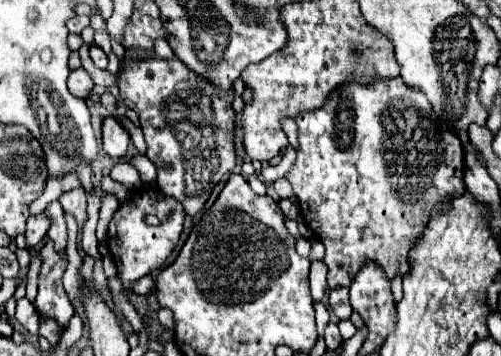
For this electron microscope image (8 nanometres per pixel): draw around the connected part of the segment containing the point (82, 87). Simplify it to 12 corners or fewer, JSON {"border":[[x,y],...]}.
{"border":[[82,67],[70,73],[68,89],[86,99],[94,83]]}

